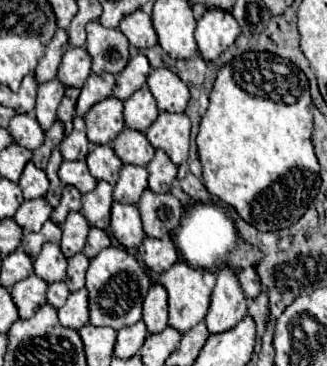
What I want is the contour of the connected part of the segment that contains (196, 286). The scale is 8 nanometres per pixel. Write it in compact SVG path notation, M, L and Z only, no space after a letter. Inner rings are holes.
M178 261L160 275L160 283L168 291L168 305L170 305L168 325L170 327L178 329L180 333L186 333L206 317L208 305L210 305L210 293L216 283L216 275L210 269L196 269L196 267L190 267L186 261Z

